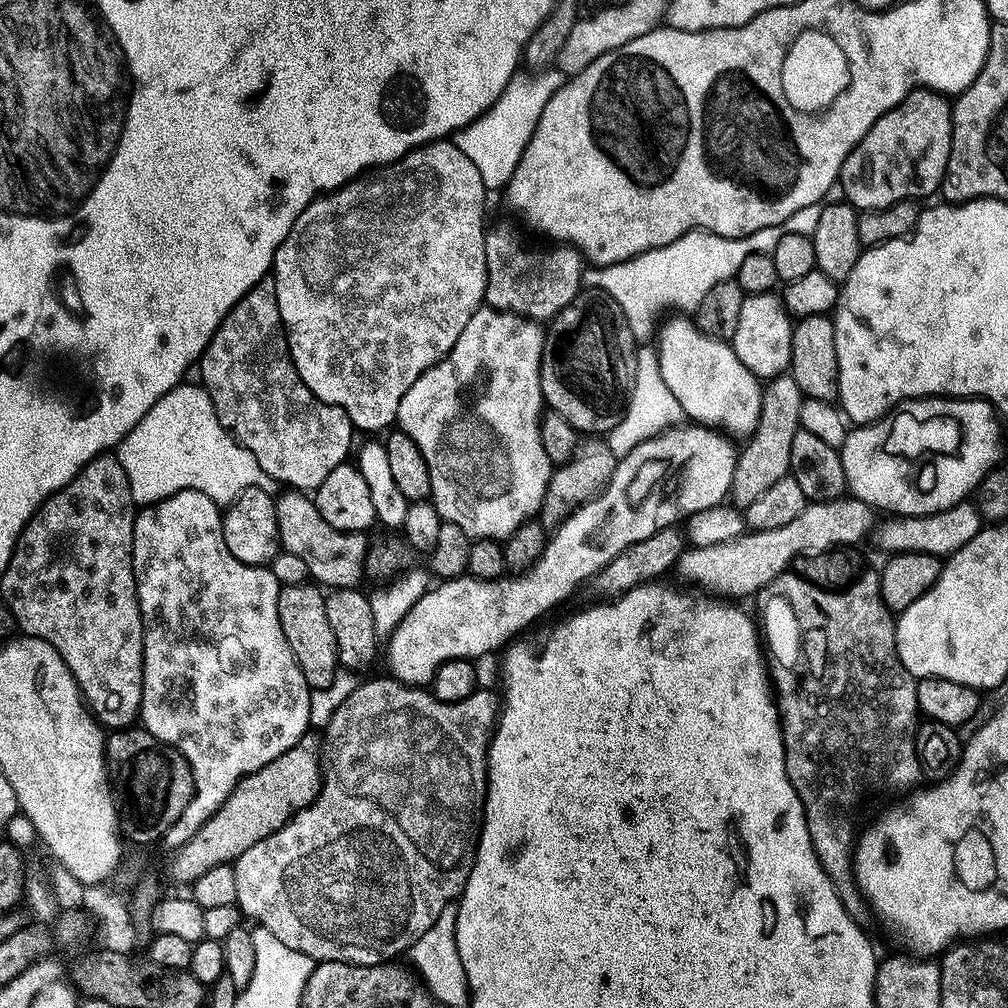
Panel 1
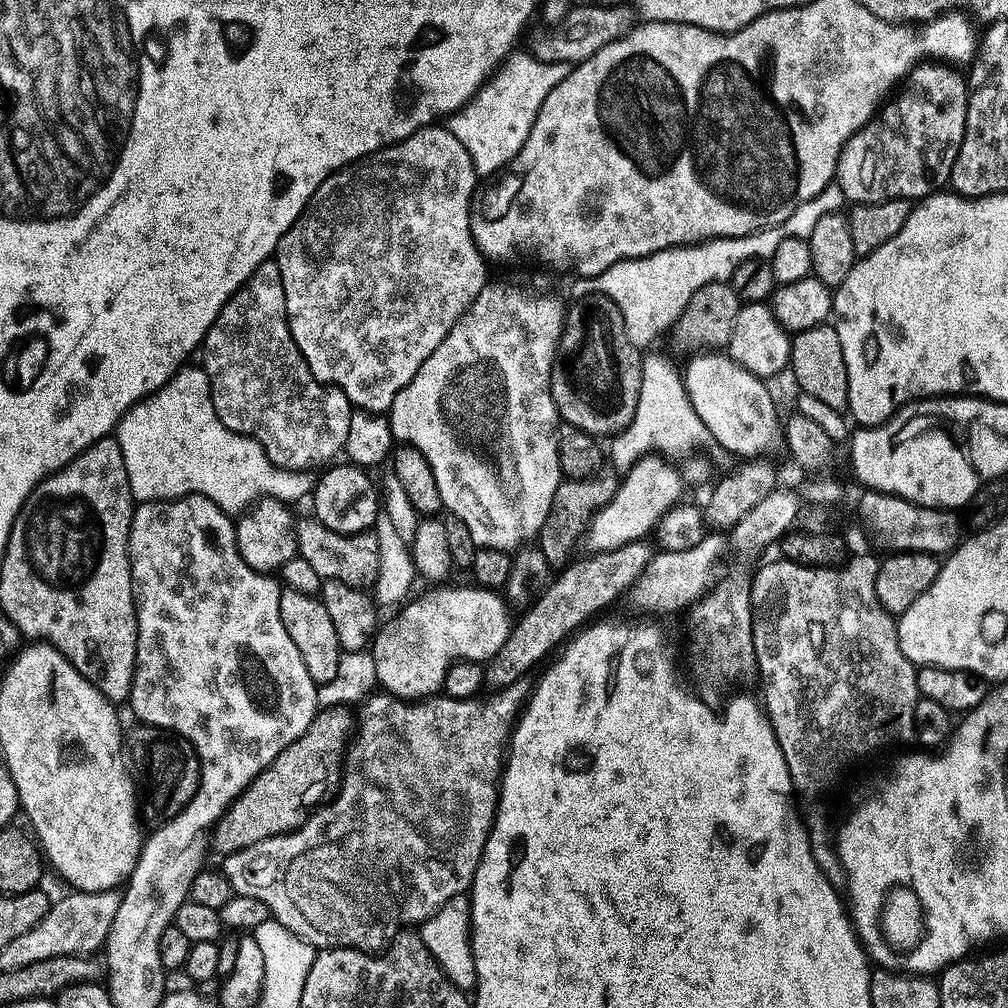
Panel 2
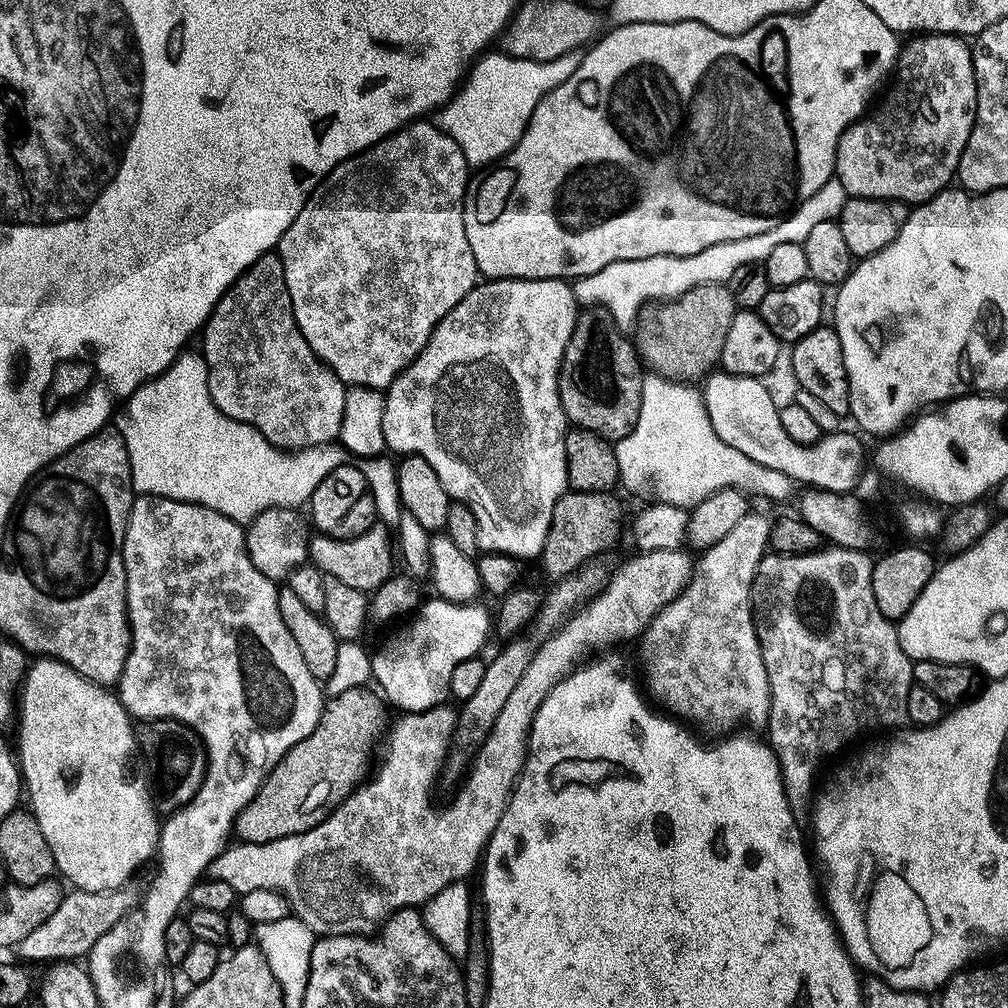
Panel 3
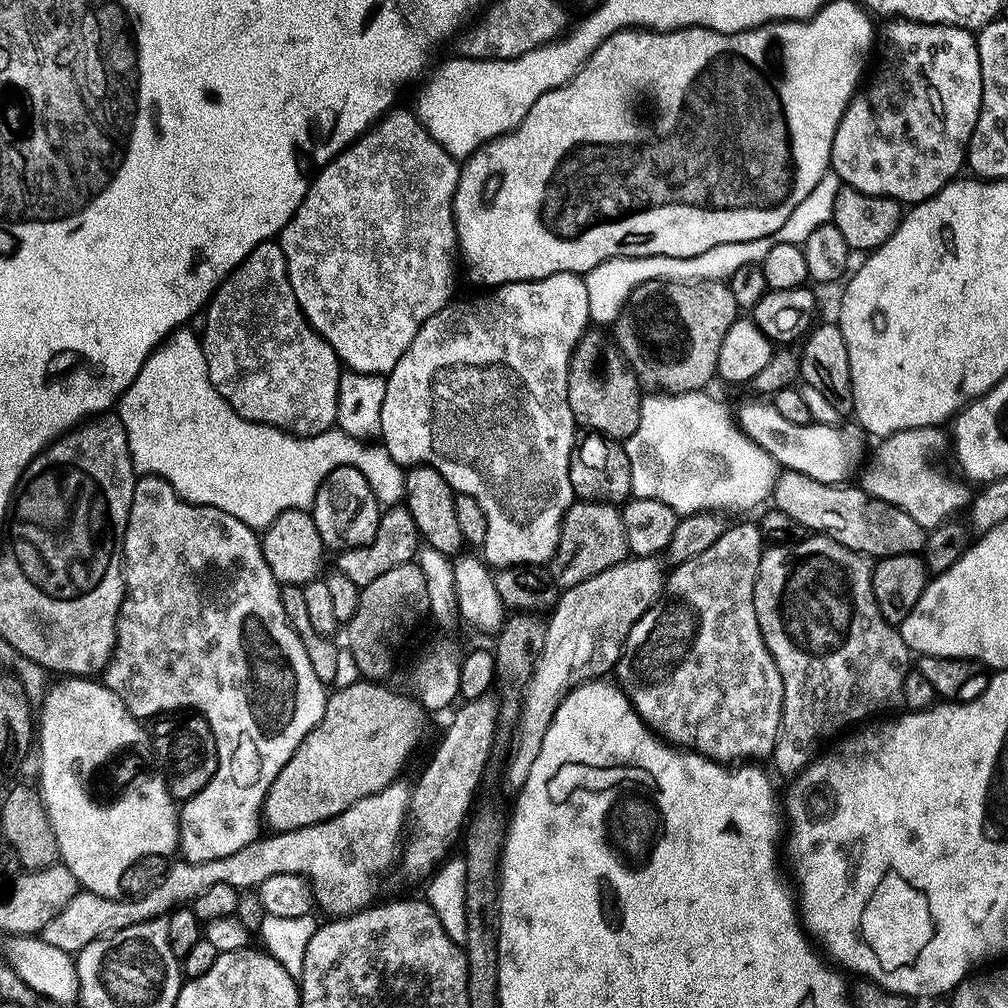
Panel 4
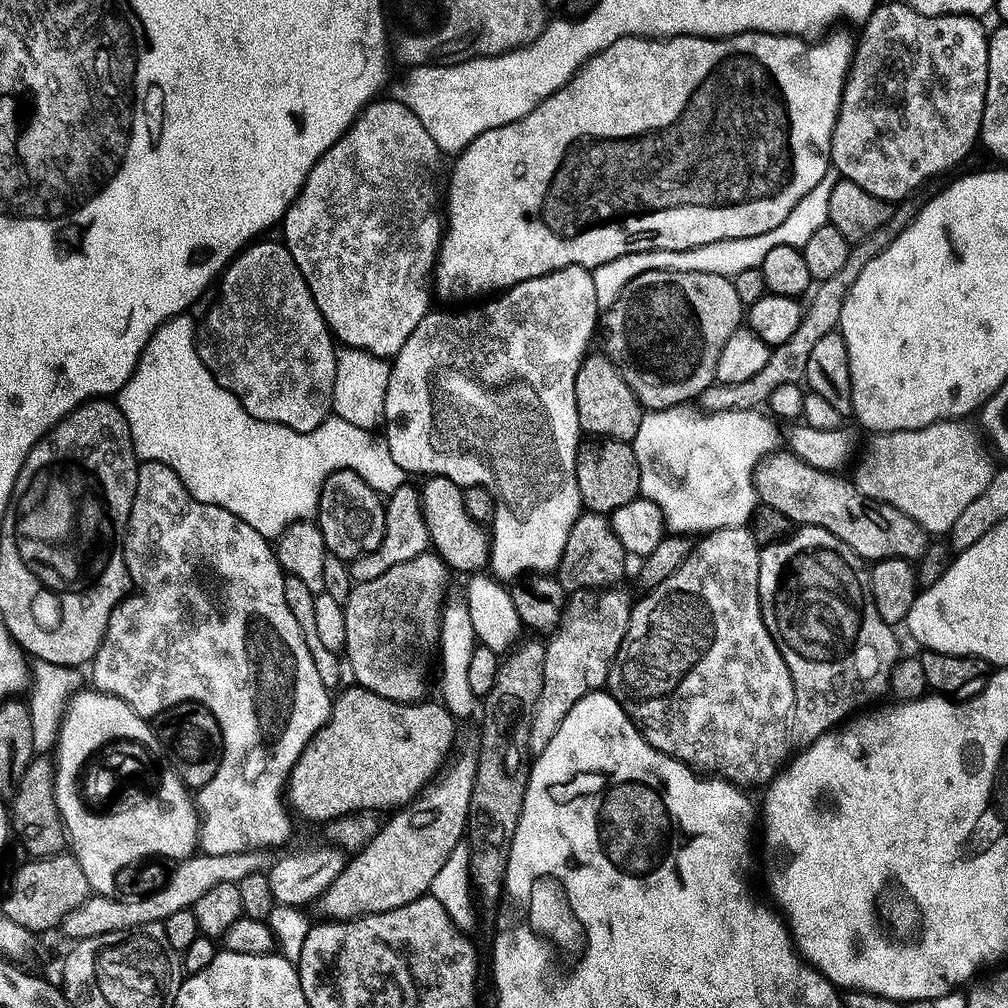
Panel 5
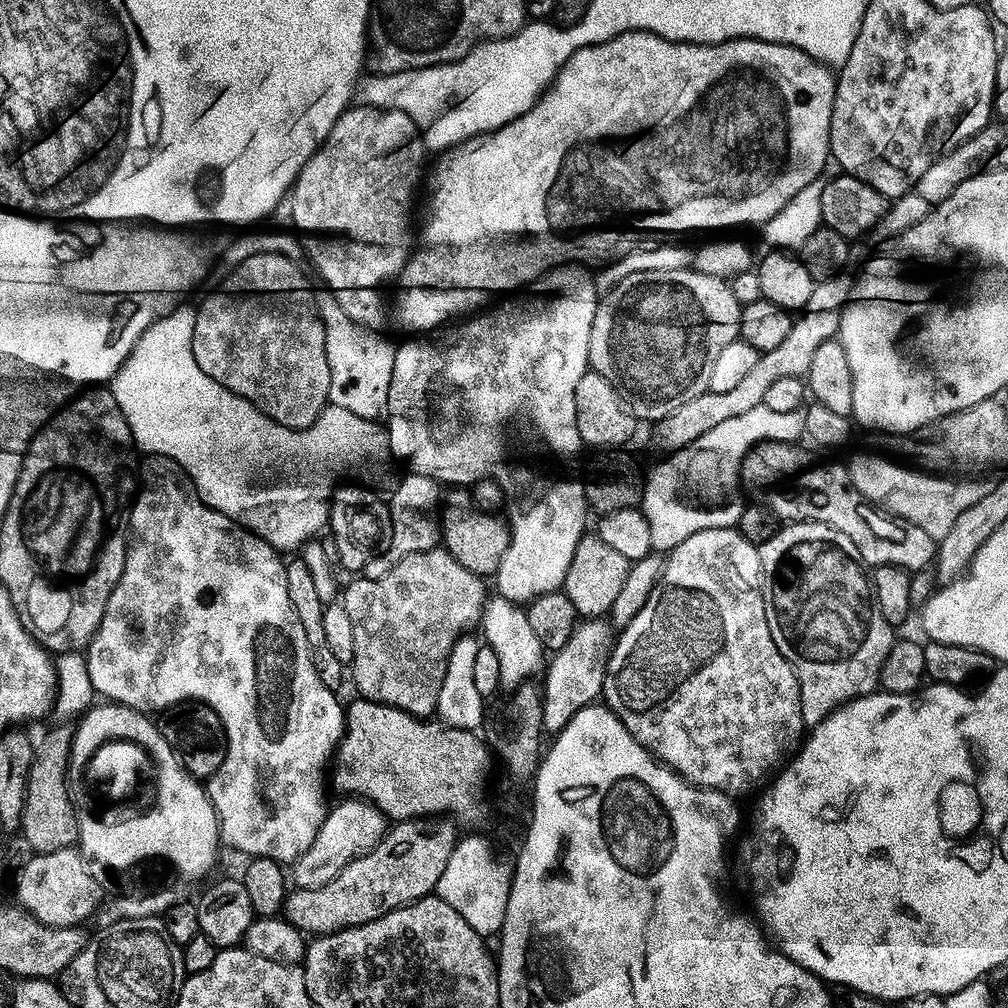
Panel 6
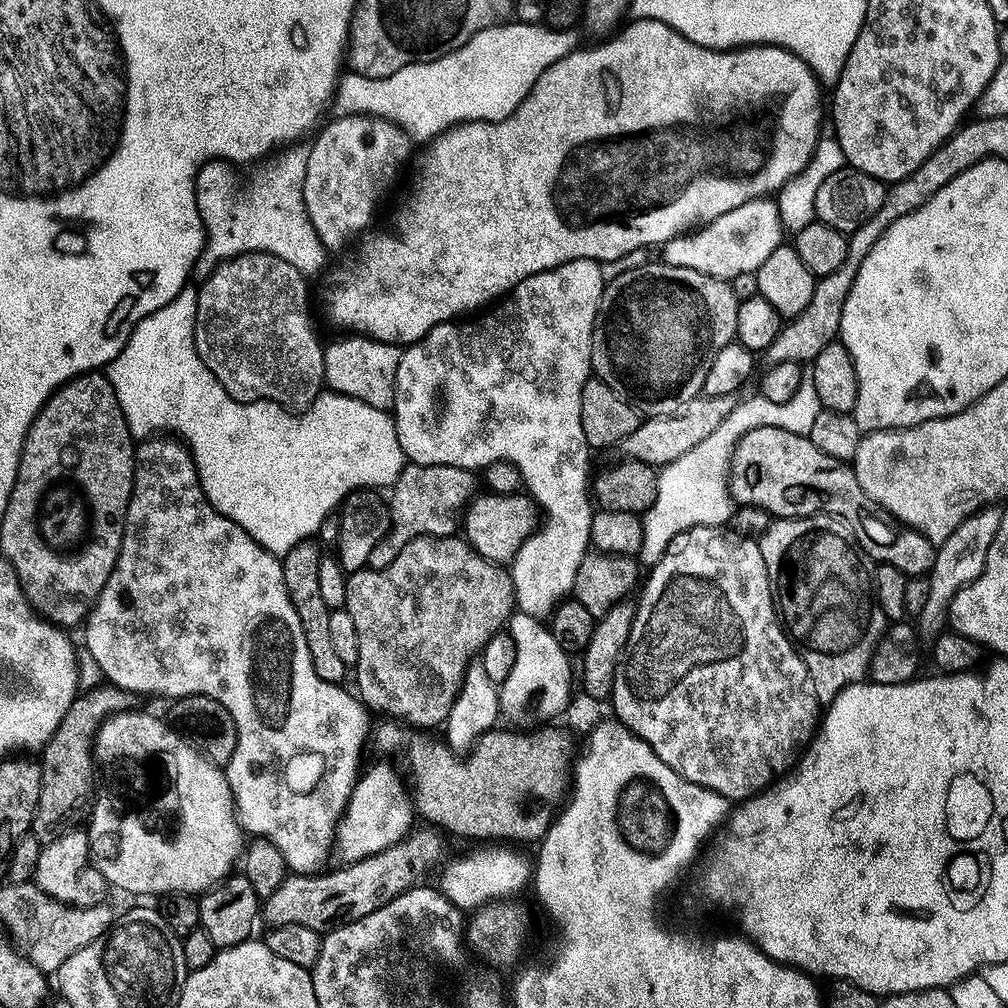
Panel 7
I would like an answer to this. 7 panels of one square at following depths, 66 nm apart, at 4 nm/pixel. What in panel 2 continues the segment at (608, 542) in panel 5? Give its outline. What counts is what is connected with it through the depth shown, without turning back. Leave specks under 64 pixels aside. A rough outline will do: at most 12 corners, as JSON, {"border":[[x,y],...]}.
{"border":[[602,466],[565,479],[538,547],[560,566],[592,517],[614,498],[618,473]]}

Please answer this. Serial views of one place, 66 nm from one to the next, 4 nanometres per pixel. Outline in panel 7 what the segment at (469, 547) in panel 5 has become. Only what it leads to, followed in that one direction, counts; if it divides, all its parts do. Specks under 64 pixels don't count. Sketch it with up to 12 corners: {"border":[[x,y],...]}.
{"border":[[477,494],[462,536],[507,565],[538,527],[531,496]]}

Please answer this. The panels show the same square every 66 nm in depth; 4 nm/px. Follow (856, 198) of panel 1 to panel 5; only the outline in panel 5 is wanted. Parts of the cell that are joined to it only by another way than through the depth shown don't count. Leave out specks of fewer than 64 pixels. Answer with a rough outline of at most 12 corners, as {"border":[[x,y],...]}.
{"border":[[877,3],[830,164],[909,199],[977,147],[985,21]]}

